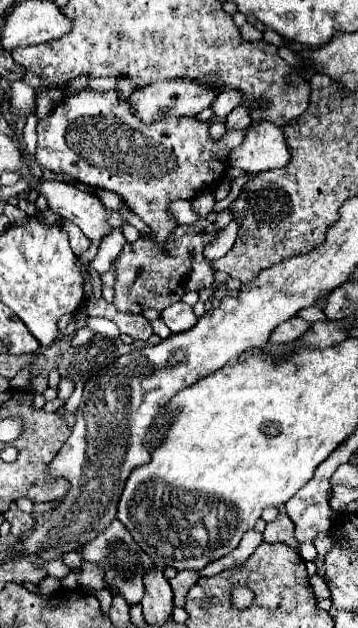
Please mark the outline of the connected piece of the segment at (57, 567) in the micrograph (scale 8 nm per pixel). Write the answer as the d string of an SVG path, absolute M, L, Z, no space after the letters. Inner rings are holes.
M44 560L44 562L42 562L42 568L44 568L46 574L52 576L52 578L62 578L62 576L70 570L62 560Z

